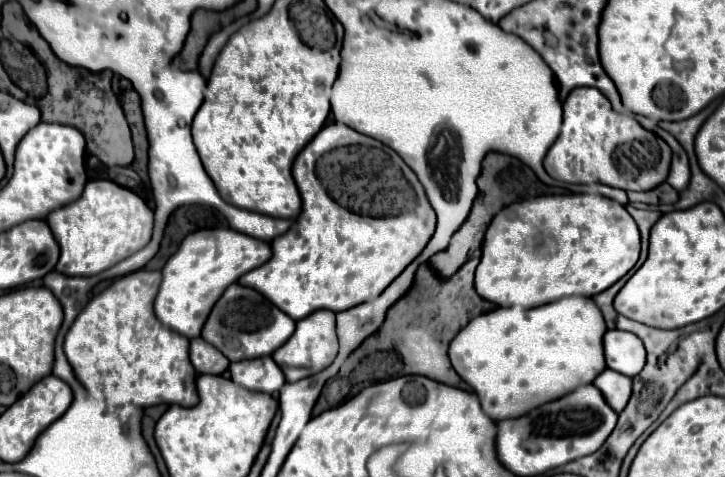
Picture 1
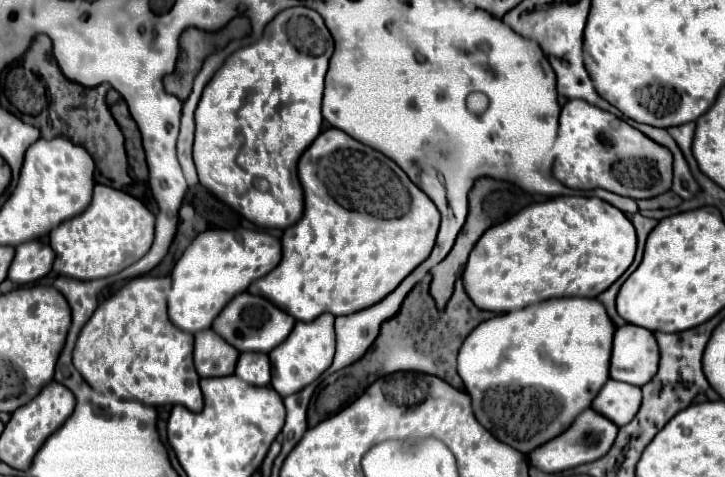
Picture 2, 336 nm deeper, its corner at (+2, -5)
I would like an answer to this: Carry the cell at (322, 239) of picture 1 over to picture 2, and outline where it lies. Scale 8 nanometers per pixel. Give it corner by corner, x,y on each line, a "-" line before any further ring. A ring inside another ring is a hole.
341,129
323,131
299,159
299,179
305,191
303,217
283,231
283,259
265,277
251,283
253,295
271,299
279,309
291,313
297,321
313,321
321,313
349,315
379,303
391,293
417,265
421,265
439,231
439,211
435,203
405,175
401,177
411,193
411,209
399,219
377,219
369,213
341,207
319,181
315,159
321,159
341,147
353,147
363,153
363,143

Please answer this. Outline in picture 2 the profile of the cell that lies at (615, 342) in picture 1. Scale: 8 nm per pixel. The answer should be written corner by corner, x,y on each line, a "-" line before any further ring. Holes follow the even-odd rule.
623,325
615,331
611,355
611,379
643,387
659,367
659,345
649,329

